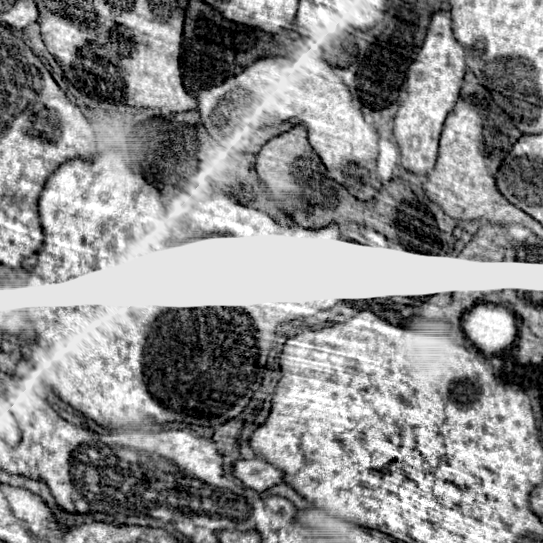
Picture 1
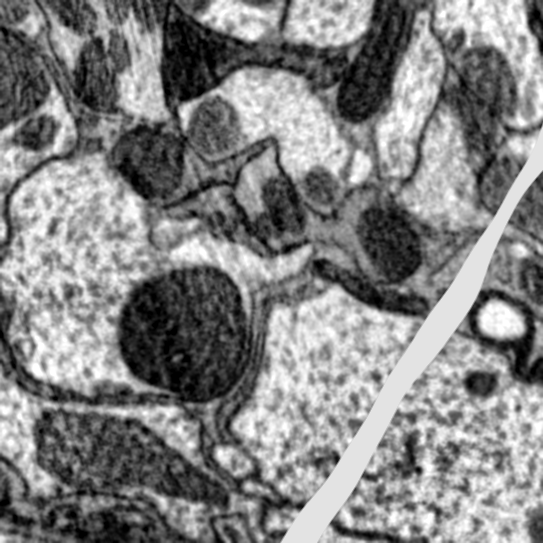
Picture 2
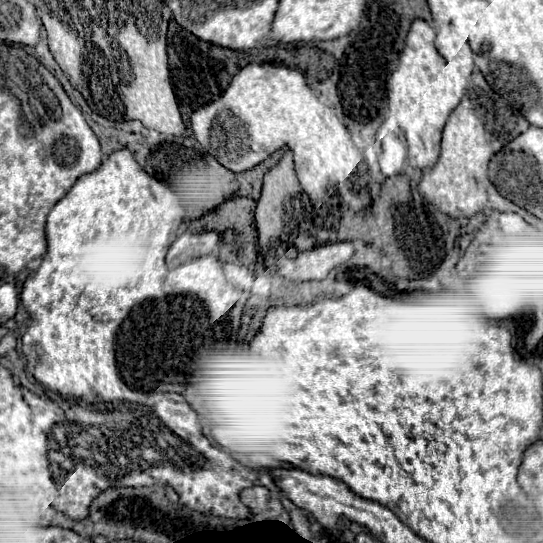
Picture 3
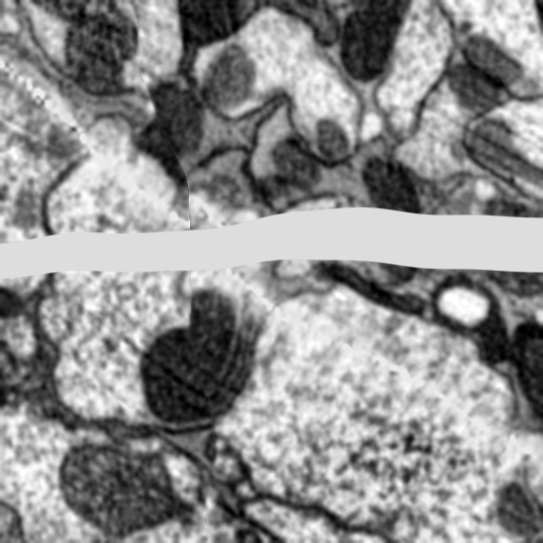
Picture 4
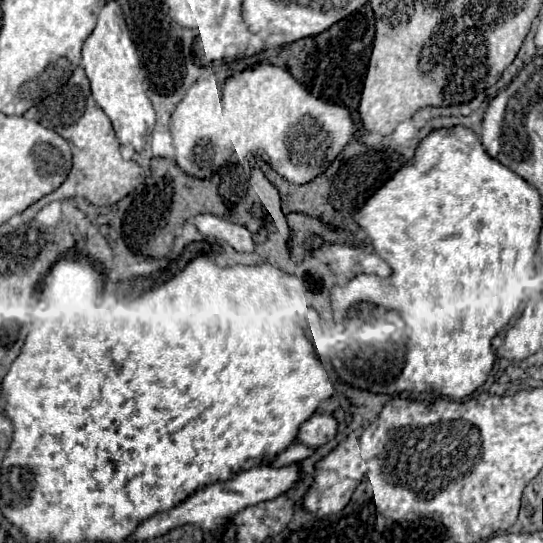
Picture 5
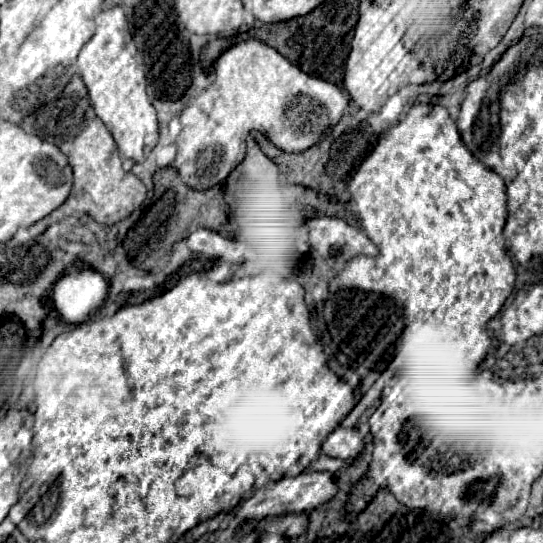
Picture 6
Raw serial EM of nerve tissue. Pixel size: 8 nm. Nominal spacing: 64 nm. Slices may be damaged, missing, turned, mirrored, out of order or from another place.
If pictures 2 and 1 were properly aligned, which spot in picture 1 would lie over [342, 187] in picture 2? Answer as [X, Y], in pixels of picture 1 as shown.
[372, 168]

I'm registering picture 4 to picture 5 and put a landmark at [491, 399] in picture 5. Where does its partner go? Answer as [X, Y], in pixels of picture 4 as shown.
[54, 417]

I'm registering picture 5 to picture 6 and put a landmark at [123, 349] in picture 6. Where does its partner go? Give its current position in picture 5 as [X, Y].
[104, 338]

